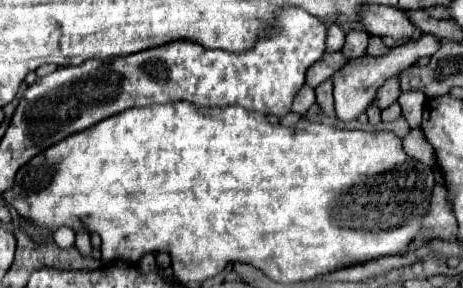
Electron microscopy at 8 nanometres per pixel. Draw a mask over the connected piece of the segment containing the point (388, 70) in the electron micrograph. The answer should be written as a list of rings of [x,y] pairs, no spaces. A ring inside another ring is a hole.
[[[421,36],[419,40],[409,40],[401,46],[395,46],[393,50],[389,50],[385,56],[373,58],[373,56],[361,56],[355,60],[349,60],[339,72],[333,74],[333,98],[335,98],[335,114],[341,120],[355,120],[361,112],[365,112],[365,108],[373,102],[377,88],[381,88],[381,84],[391,78],[397,76],[399,72],[403,72],[405,68],[409,68],[417,58],[421,56],[433,56],[433,52],[437,52],[439,48],[439,40],[435,36]]]

